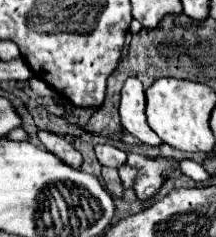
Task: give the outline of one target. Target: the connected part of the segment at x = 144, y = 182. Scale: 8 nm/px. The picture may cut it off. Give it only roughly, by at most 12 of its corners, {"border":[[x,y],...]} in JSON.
{"border":[[129,153],[141,169],[135,181],[139,199],[153,197],[165,181],[167,163]]}

